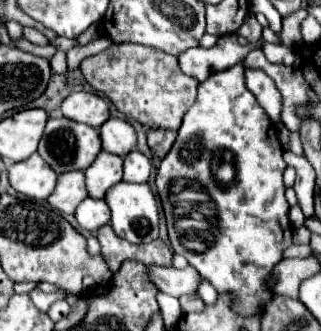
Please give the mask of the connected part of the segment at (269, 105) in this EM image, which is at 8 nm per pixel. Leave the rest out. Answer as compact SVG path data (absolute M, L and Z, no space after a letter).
M246 70L246 86L248 90L258 98L260 106L268 112L272 122L280 122L280 110L282 110L282 98L276 90L274 82L262 72L262 70Z

